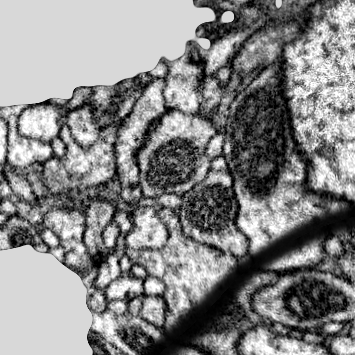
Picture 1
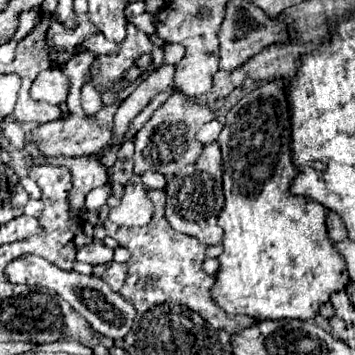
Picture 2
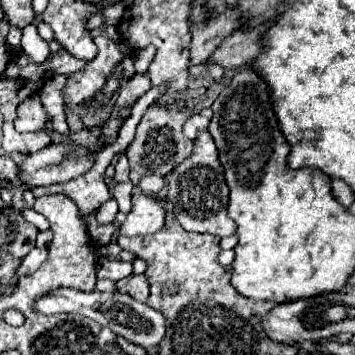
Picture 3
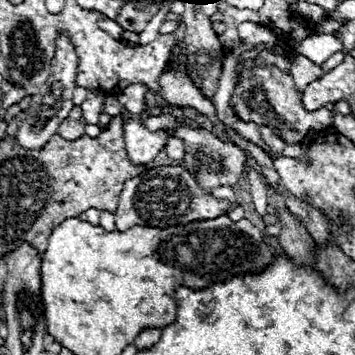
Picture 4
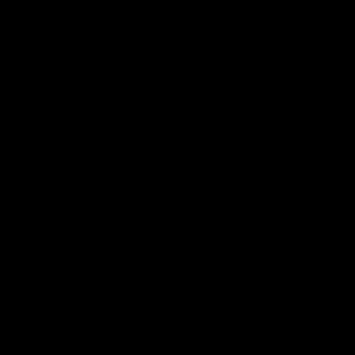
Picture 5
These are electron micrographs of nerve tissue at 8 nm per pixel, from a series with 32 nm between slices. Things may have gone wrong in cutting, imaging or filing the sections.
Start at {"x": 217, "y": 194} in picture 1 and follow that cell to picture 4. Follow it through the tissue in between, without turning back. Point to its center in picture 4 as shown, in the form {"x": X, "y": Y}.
{"x": 164, "y": 196}

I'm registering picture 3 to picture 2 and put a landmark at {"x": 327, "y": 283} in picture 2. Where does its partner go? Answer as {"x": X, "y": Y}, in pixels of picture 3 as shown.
{"x": 347, "y": 248}

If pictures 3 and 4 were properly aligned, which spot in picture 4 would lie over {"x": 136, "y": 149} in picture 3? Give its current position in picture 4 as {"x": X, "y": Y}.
{"x": 210, "y": 139}

